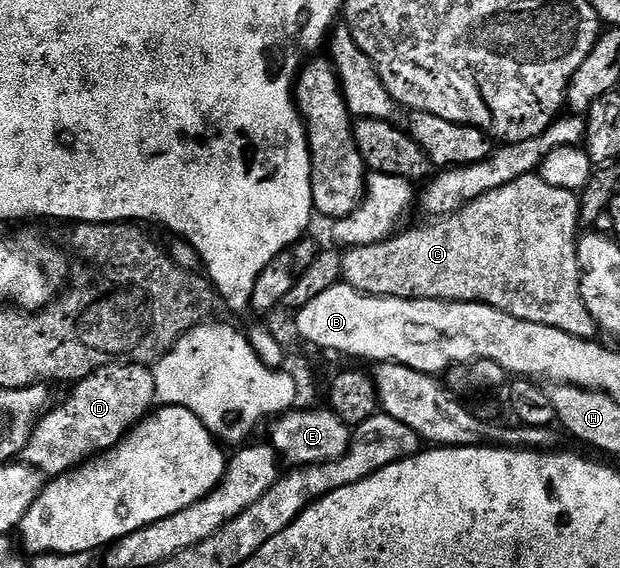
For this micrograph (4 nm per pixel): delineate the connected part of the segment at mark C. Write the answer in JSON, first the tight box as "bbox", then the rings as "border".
{"bbox":[341,174,599,340],"border":[[[530,174],[523,178],[515,178],[515,182],[507,182],[507,186],[499,186],[499,190],[491,190],[487,194],[475,198],[475,202],[471,202],[455,214],[434,219],[426,228],[413,228],[410,232],[401,230],[390,236],[388,240],[381,240],[377,244],[348,249],[343,255],[341,279],[355,290],[359,290],[362,297],[365,298],[382,296],[383,298],[403,298],[404,300],[454,300],[468,304],[486,304],[495,310],[503,310],[503,314],[511,314],[511,318],[551,326],[555,330],[563,330],[575,338],[591,340],[598,335],[599,329],[581,297],[581,263],[577,261],[580,218],[581,201],[578,193],[563,190],[559,186],[551,186],[551,182],[543,182],[543,178],[539,174]]]}

